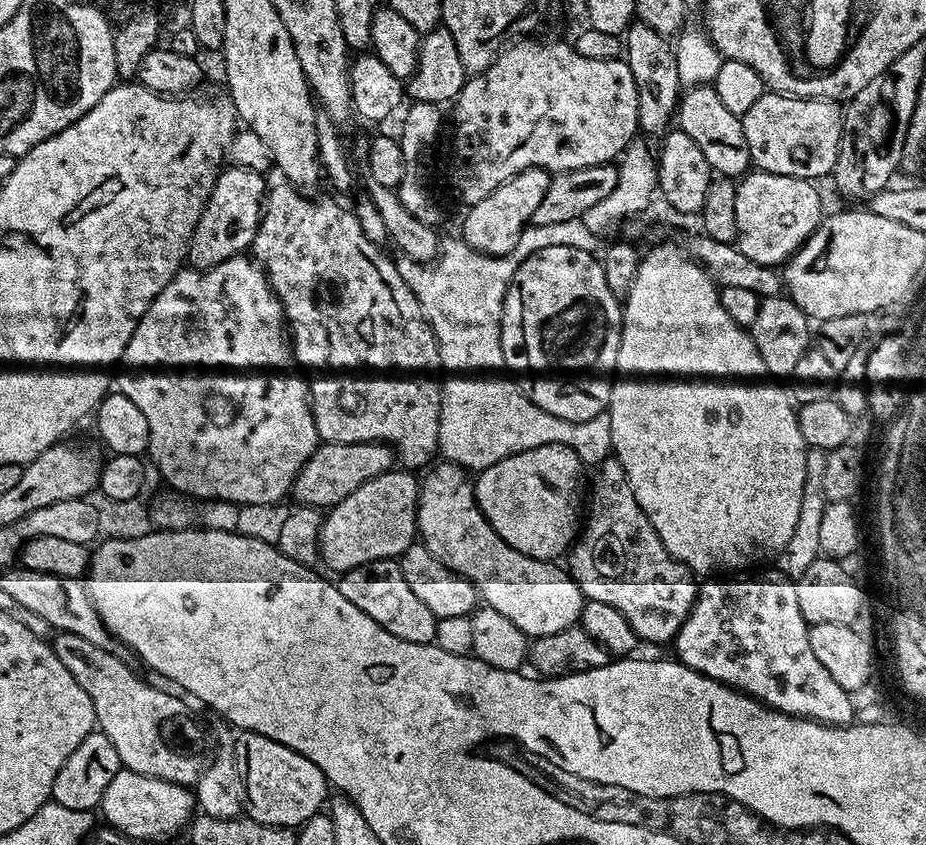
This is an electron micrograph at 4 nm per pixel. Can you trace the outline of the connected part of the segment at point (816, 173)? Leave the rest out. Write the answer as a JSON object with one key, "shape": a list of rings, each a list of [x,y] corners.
{"shape":[[[768,90],[765,91],[762,98],[758,98],[758,102],[754,102],[754,106],[750,106],[750,110],[746,110],[746,114],[740,117],[740,121],[742,122],[742,130],[746,130],[746,146],[750,146],[752,163],[759,171],[769,172],[770,174],[782,174],[783,176],[793,176],[794,178],[816,182],[819,181],[819,176],[824,176],[827,172],[829,175],[836,167],[840,139],[842,138],[842,126],[844,125],[844,108],[835,100],[809,100],[803,96],[785,96],[783,92]]]}

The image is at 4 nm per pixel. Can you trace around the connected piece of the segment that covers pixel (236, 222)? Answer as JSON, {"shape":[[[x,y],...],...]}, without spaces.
{"shape":[[[225,167],[214,182],[214,190],[210,190],[210,198],[198,218],[198,226],[194,226],[194,234],[188,243],[187,263],[193,269],[203,270],[213,268],[229,260],[231,256],[247,253],[258,234],[260,219],[264,213],[264,198],[266,195],[265,173],[246,170],[245,168]]]}

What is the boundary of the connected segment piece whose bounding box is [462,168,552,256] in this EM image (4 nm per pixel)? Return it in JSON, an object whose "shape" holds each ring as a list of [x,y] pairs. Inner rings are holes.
{"shape":[[[527,168],[522,170],[513,180],[508,180],[498,190],[486,194],[477,204],[471,205],[464,216],[464,233],[462,239],[487,256],[506,256],[518,246],[518,238],[524,229],[532,223],[534,210],[538,210],[538,202],[546,194],[552,176],[544,168]]]}

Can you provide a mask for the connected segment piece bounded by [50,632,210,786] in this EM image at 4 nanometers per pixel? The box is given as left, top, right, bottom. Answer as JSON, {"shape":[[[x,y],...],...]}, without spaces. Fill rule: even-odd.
{"shape":[[[56,632],[50,643],[58,662],[62,662],[62,666],[66,666],[70,674],[74,674],[74,682],[78,682],[78,686],[82,686],[82,690],[90,694],[99,731],[104,732],[110,742],[114,742],[114,750],[118,750],[118,758],[127,771],[165,780],[171,784],[195,785],[203,774],[204,767],[208,765],[210,740],[209,737],[208,740],[204,737],[203,726],[192,717],[191,710],[179,700],[179,695],[171,696],[152,684],[143,684],[135,672],[124,661],[119,660],[119,655],[86,642],[86,638],[78,638],[78,634]]]}

